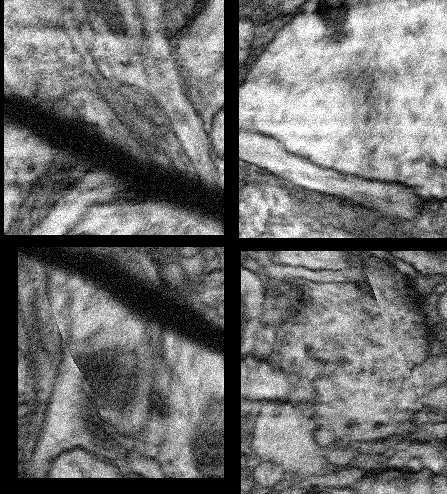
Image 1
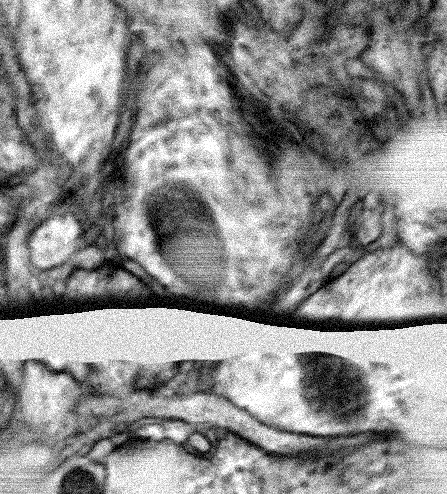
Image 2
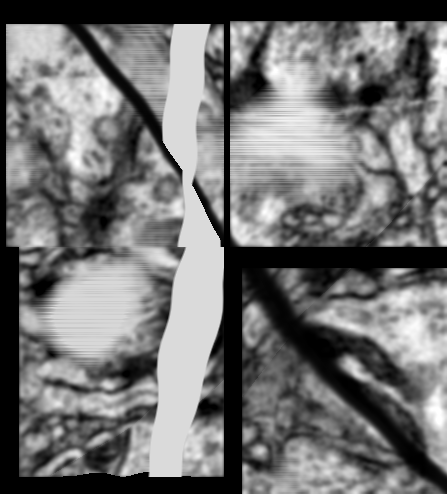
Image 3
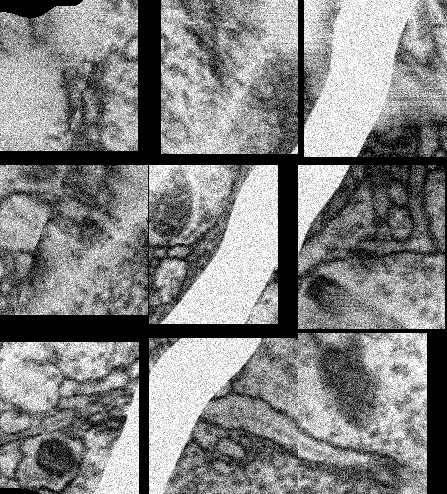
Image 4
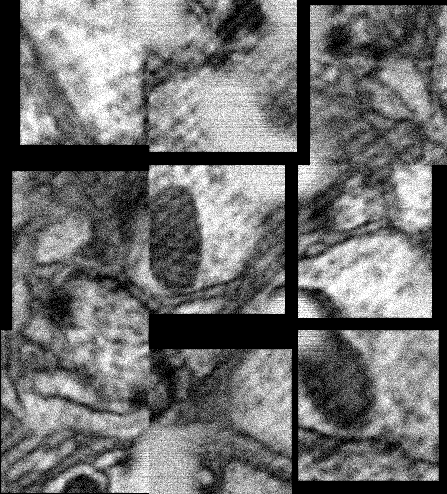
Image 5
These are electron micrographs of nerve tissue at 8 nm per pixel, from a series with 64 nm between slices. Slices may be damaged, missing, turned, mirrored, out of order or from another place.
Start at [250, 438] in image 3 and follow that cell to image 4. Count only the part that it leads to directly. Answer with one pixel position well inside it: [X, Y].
[207, 435]

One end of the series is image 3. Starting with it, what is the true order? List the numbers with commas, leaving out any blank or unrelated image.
3, 5, 2, 4, 1

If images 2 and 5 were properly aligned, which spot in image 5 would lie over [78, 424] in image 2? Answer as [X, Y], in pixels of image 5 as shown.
[80, 438]

